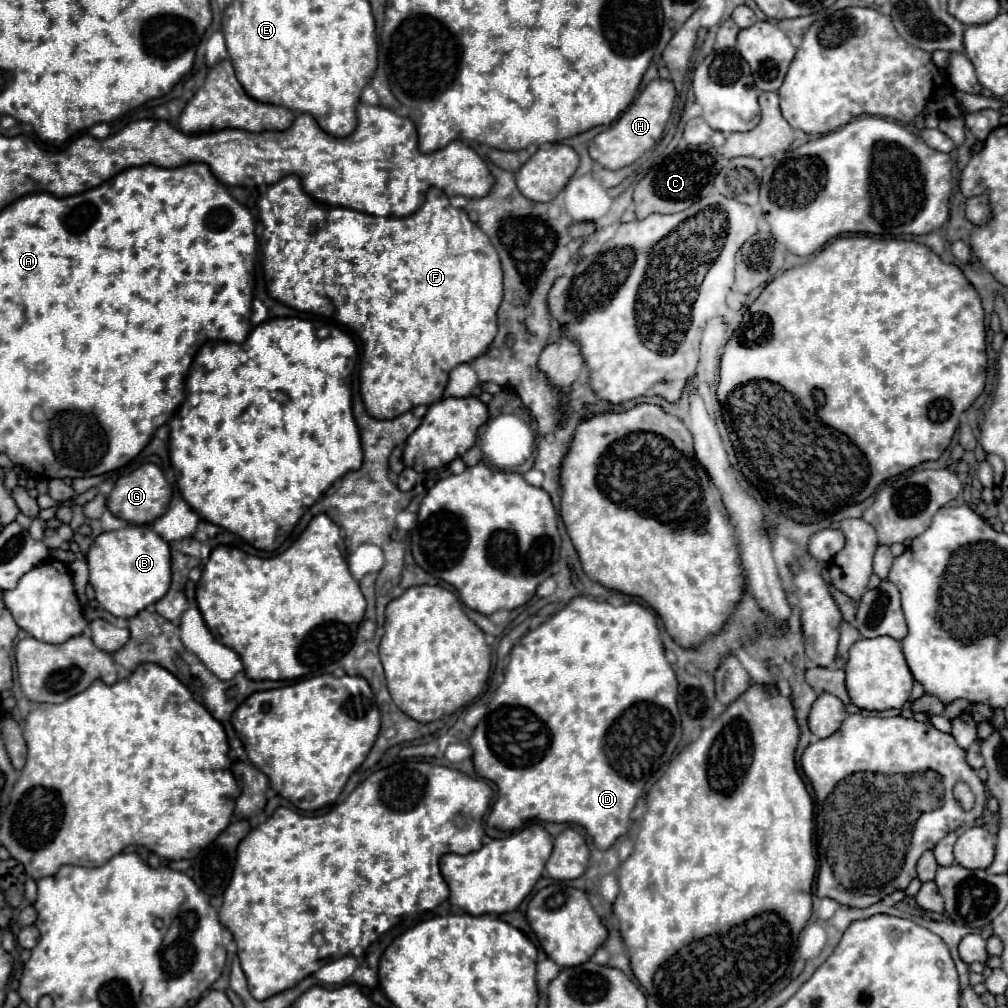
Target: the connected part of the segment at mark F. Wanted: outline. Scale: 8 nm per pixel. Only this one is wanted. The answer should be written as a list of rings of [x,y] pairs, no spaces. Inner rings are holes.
[[[290,175],[268,187],[268,191],[260,196],[258,211],[260,211],[260,221],[264,227],[264,233],[258,242],[260,242],[259,249],[264,253],[264,277],[266,277],[266,287],[268,287],[270,297],[274,297],[276,301],[296,311],[308,311],[308,313],[330,317],[338,321],[340,325],[348,327],[354,335],[358,335],[358,339],[362,341],[360,393],[362,393],[362,401],[366,405],[368,415],[372,415],[374,419],[394,419],[406,411],[412,411],[418,405],[430,405],[438,397],[442,399],[444,389],[448,385],[450,371],[462,363],[470,363],[476,357],[484,355],[492,339],[496,337],[496,331],[498,331],[496,313],[502,303],[502,269],[500,269],[498,253],[490,245],[490,239],[486,237],[486,233],[482,233],[482,229],[468,219],[464,209],[452,207],[448,197],[440,193],[440,189],[430,187],[426,193],[424,205],[408,217],[392,217],[392,215],[376,217],[376,215],[360,213],[346,207],[320,207],[310,195],[302,191],[298,177]],[[312,225],[318,225],[316,233],[312,233]]]

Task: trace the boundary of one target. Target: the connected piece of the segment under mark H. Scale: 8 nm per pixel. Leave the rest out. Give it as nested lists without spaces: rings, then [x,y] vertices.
[[[666,79],[650,81],[644,87],[644,91],[638,95],[638,99],[620,115],[620,119],[610,129],[598,133],[590,141],[590,157],[598,165],[612,169],[612,171],[628,167],[634,161],[638,161],[648,149],[656,145],[656,141],[660,141],[662,131],[670,119],[674,97],[676,97],[676,91],[674,91],[672,81],[666,81]]]

